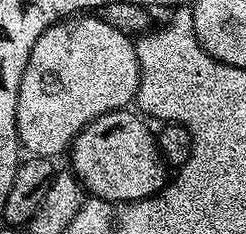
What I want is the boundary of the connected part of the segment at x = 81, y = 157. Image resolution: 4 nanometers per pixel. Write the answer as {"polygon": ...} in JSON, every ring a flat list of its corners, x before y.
{"polygon":[[126,107,99,115,99,119,87,123,87,127,79,131,67,157,73,160,71,171,84,185,86,194,104,201,142,201,165,188,167,162,161,156,154,130,149,130,148,123,144,116]]}

